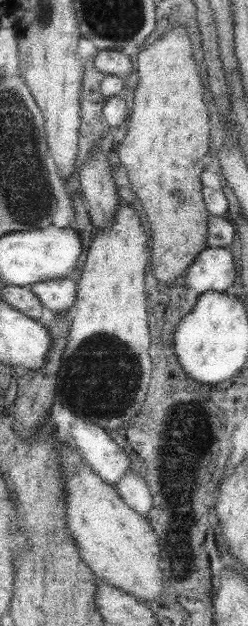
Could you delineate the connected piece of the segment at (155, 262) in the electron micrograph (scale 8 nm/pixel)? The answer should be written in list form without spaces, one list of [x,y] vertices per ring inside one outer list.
[[[174,28],[157,38],[150,46],[136,52],[134,70],[137,83],[133,90],[133,104],[130,108],[128,130],[124,134],[124,144],[116,144],[116,157],[126,168],[130,183],[130,197],[138,198],[150,230],[148,268],[152,276],[162,285],[181,282],[187,268],[196,256],[205,249],[207,216],[209,215],[201,197],[199,175],[204,168],[204,160],[210,144],[208,135],[210,114],[209,104],[204,97],[204,84],[200,80],[194,57],[191,55],[190,39],[184,30]]]

